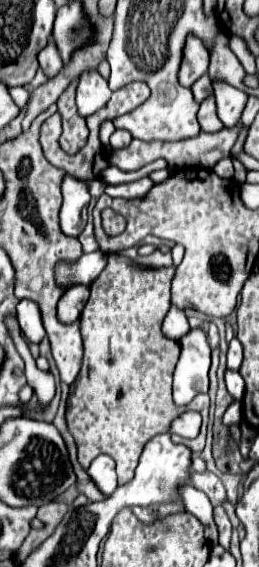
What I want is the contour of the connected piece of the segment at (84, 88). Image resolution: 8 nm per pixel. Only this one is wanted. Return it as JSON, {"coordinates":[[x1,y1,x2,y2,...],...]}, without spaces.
{"coordinates":[[86,69,80,75,78,91,76,91,76,107,82,117,90,117,100,111,110,101,110,87,106,79,96,69]]}

